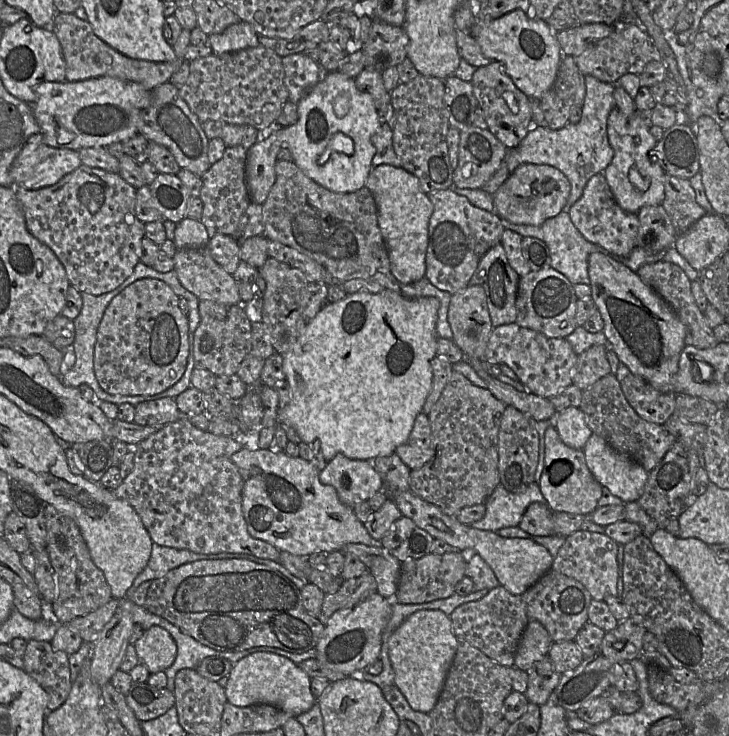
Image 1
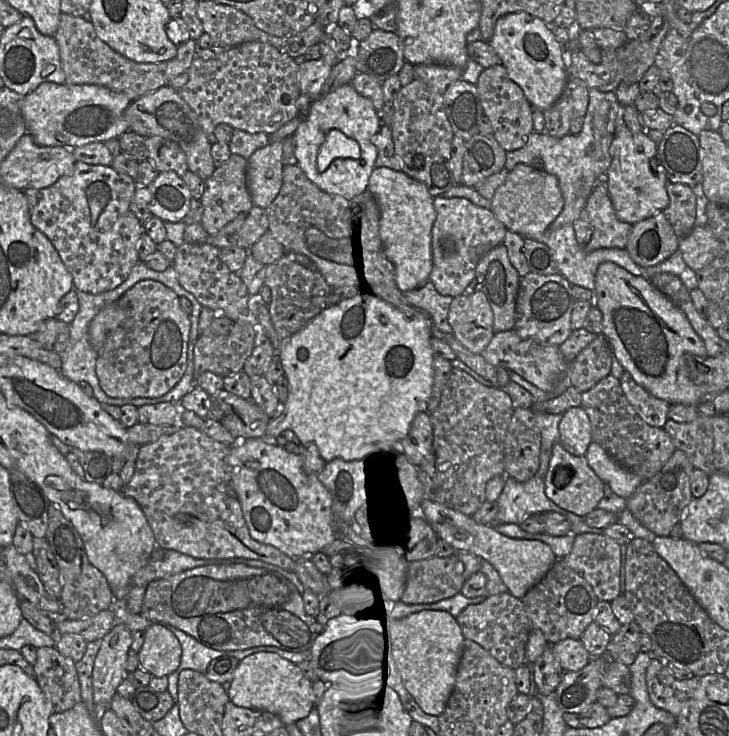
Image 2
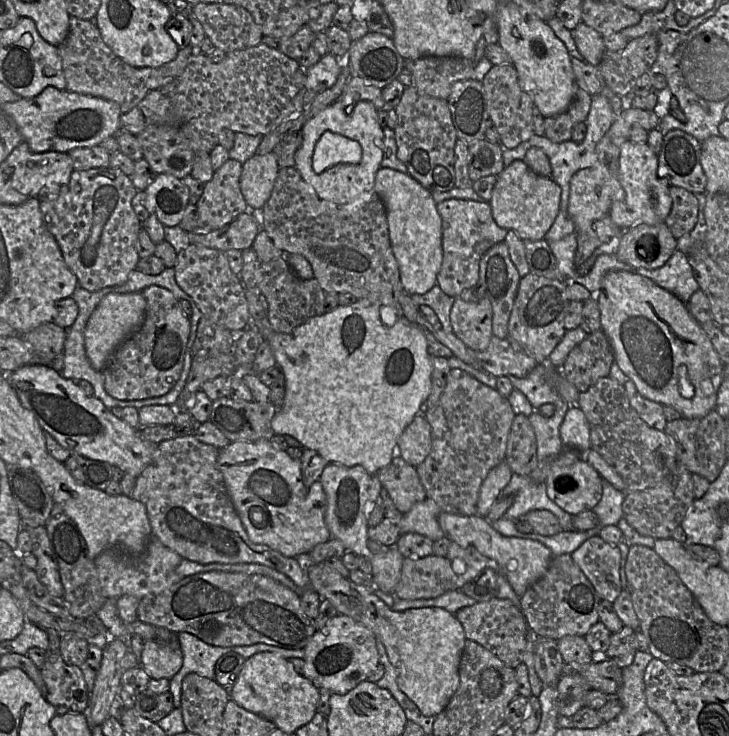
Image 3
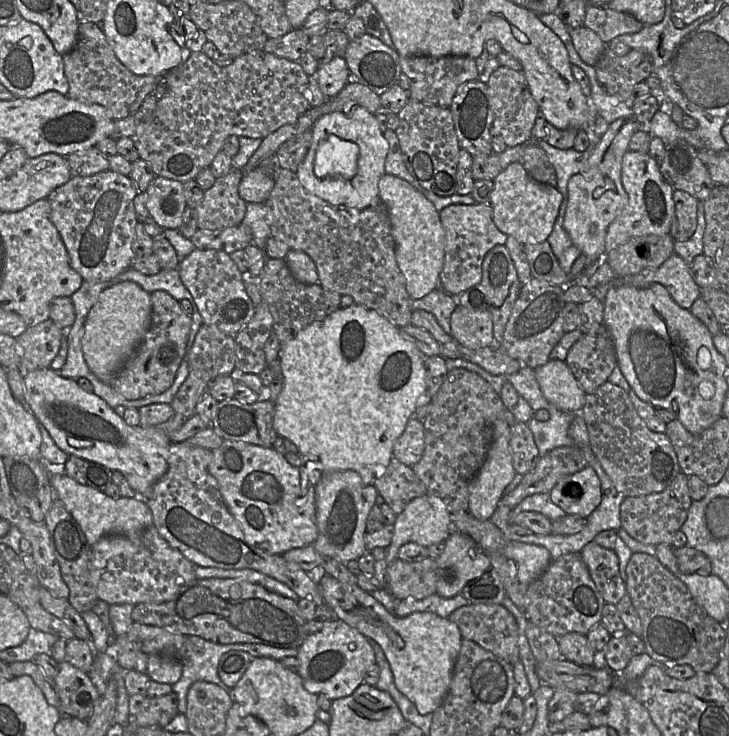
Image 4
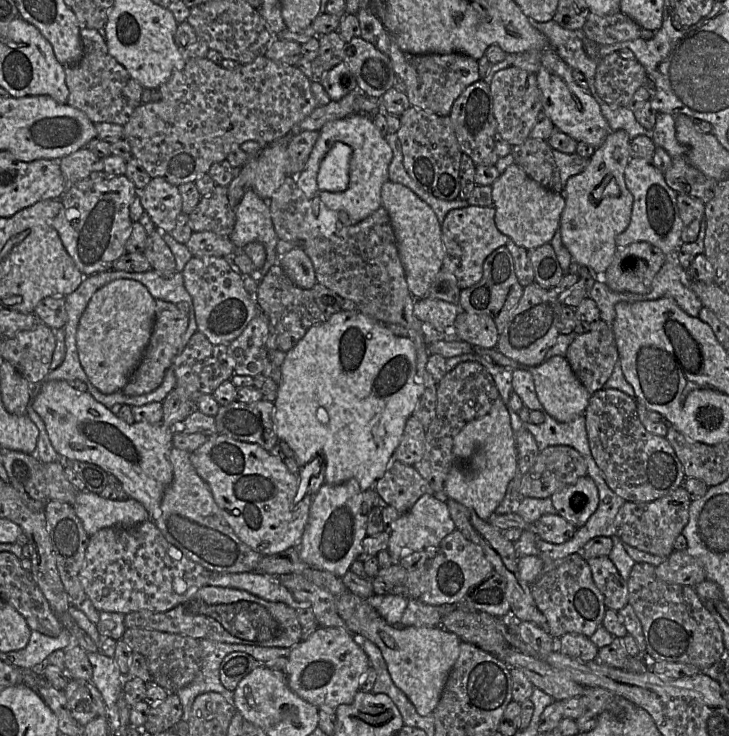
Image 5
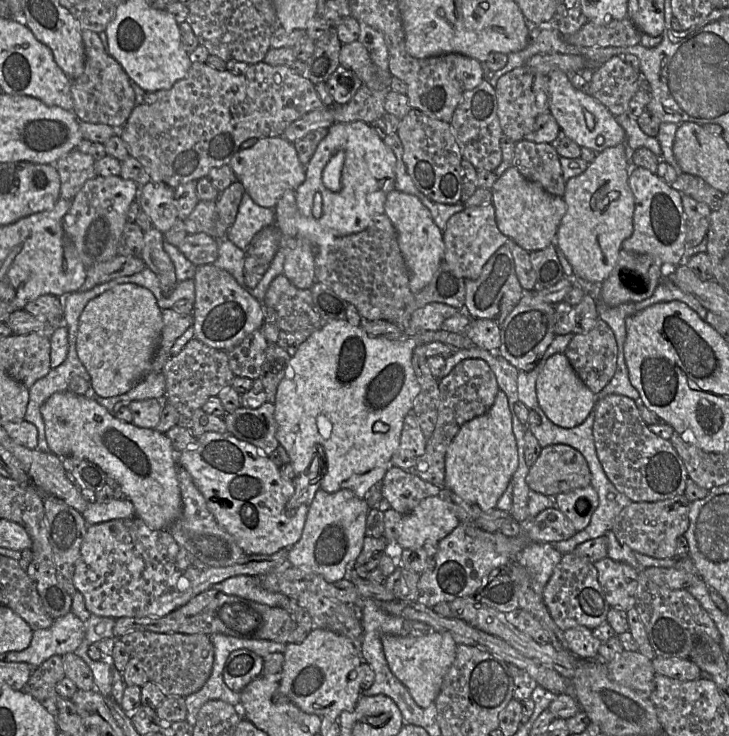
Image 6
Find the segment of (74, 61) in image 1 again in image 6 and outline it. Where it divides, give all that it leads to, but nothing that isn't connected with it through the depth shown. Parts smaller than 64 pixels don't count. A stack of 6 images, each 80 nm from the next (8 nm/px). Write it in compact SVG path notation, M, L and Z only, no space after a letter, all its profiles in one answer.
M82 31L85 46L85 69L83 74L71 80L73 112L79 121L100 123L122 128L135 107L132 80L122 66L104 49L98 33Z

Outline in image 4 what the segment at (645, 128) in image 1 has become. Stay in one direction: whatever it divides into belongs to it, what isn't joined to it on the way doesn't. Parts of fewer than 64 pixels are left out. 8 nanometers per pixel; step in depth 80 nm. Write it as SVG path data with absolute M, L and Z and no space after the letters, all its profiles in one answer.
M628 150L622 160L621 181L629 202L608 227L606 252L634 237L669 234L675 217L674 188L664 180L658 163L649 153Z

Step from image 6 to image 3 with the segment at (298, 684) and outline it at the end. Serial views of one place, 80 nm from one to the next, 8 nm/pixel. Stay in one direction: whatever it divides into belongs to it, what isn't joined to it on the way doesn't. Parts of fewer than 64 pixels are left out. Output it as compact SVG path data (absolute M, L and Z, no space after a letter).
M339 614L330 619L319 631L316 631L305 646L305 665L303 674L318 688L327 688L332 693L346 694L368 676L380 664L375 635L364 625L347 615Z

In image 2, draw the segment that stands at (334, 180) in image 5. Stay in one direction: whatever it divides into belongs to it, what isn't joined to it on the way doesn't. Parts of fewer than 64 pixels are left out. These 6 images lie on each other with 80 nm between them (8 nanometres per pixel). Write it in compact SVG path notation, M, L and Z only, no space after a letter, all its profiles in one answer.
M338 129L330 130L317 156L317 169L324 172L338 158L358 159L361 155L359 143Z

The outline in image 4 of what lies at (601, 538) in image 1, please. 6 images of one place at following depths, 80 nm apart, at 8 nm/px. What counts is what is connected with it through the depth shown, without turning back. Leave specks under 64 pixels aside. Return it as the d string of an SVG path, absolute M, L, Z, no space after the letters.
M591 541L580 555L604 601L617 605L627 591L626 583L620 576L619 558L614 549L606 549Z

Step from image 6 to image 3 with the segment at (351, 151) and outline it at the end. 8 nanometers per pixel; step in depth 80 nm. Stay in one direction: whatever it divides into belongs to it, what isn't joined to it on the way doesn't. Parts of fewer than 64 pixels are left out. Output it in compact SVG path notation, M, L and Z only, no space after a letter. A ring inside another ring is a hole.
M337 99L331 105L309 119L301 129L303 142L295 153L295 168L303 180L311 185L322 199L337 204L353 201L363 193L374 191L375 176L381 168L384 155L384 134L378 123L377 109L369 101L358 101L352 105L351 114L346 114L344 100ZM325 131L331 131L352 140L356 140L362 147L362 158L358 164L339 163L321 174L313 170L312 158L315 145Z

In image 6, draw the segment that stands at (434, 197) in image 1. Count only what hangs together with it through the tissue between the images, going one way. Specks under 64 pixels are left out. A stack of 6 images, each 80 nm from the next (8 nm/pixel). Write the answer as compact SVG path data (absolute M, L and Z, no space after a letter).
M492 204L465 208L449 218L443 231L443 262L458 276L464 279L477 279L487 261L500 247L506 245L508 240L510 239L497 227L495 208Z

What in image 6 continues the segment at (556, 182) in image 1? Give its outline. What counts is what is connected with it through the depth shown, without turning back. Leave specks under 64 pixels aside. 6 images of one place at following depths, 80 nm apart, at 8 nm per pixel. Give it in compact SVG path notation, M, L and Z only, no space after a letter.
M514 166L497 178L491 191L497 227L502 234L528 252L542 250L553 243L566 212L563 197L548 193L541 185L526 179Z

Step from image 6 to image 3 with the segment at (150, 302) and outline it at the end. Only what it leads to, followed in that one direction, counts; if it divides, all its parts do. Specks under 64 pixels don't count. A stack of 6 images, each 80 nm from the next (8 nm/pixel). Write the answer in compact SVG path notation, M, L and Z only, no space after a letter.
M141 292L109 293L101 299L84 331L86 355L95 370L102 371L118 346L141 327L145 311L146 299Z

